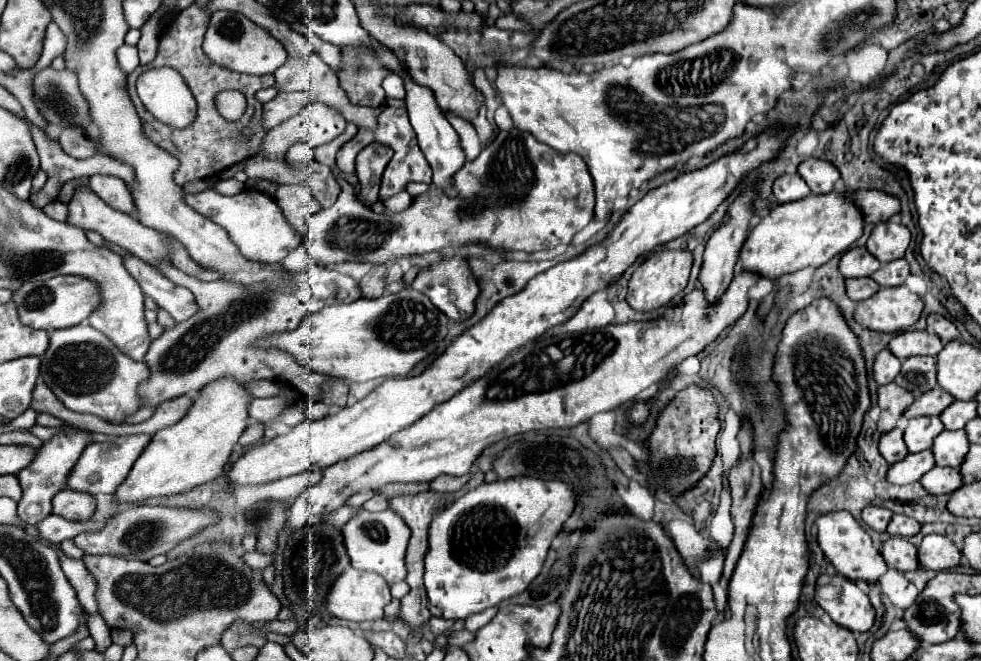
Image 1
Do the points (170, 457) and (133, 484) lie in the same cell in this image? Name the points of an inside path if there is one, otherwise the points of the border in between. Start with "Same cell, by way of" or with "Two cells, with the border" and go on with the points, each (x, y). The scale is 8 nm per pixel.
Same cell, by way of (152, 475)

